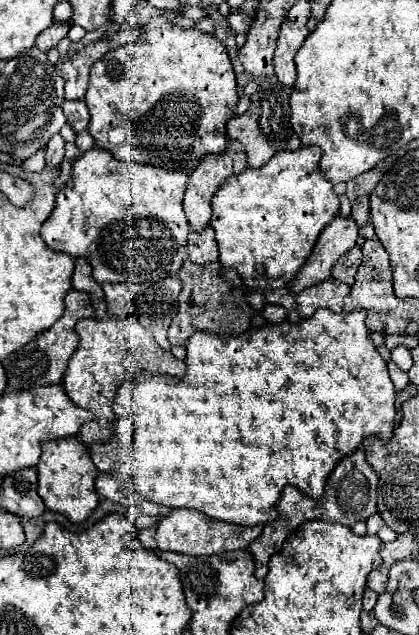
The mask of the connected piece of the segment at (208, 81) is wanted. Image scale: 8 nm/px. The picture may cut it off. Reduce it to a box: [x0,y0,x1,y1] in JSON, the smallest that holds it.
[86,16,238,172]

